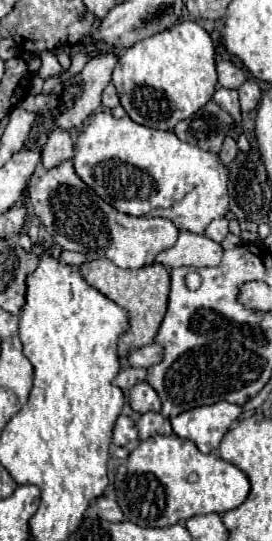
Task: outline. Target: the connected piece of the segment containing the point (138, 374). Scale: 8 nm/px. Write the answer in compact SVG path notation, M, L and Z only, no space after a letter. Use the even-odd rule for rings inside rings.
M127 367L127 369L119 371L119 375L113 379L113 385L117 385L117 387L123 389L123 391L127 391L127 389L131 389L135 383L145 381L145 377L147 377L147 369Z

